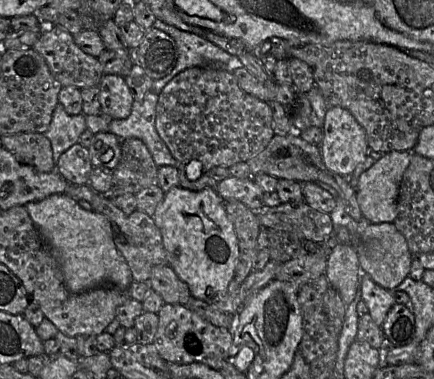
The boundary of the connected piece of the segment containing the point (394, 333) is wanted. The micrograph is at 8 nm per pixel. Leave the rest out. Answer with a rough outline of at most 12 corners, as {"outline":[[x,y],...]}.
{"outline":[[396,303],[380,328],[386,341],[409,345],[416,336],[415,316]]}

